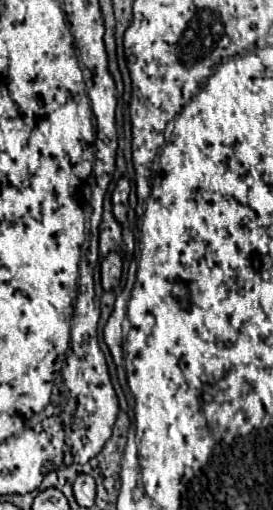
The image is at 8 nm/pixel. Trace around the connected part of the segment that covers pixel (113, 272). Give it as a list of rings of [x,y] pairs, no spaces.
[[[109,253],[101,261],[101,279],[103,279],[103,289],[111,291],[119,285],[121,279],[121,257],[117,253]]]

